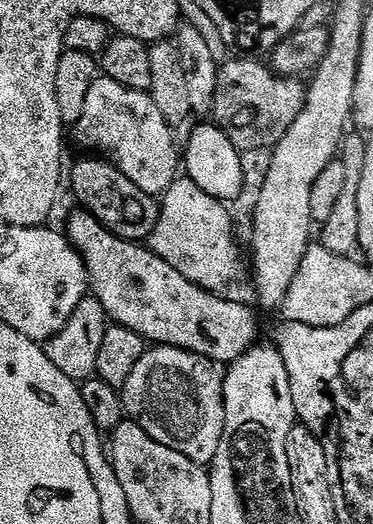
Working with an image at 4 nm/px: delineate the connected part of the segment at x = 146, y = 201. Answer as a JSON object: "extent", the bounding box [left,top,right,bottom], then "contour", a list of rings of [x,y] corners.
{"extent":[72,158,160,242],"contour":[[[103,158],[80,160],[72,168],[72,192],[83,211],[88,212],[103,228],[121,236],[123,240],[144,242],[151,237],[154,226],[160,217],[157,197],[146,194],[122,174],[112,163]]]}

